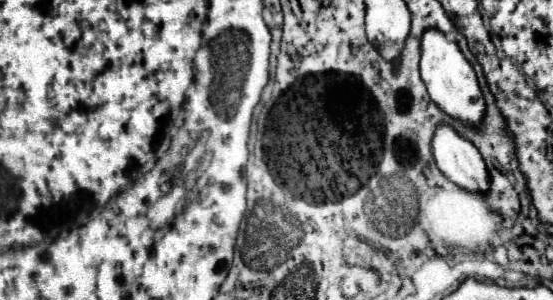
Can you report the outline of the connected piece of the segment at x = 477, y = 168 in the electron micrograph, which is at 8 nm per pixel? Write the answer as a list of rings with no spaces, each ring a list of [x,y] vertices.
[[[443,125],[433,135],[433,157],[441,173],[471,193],[487,193],[491,187],[491,175],[481,153],[473,143],[459,137],[453,127]]]

